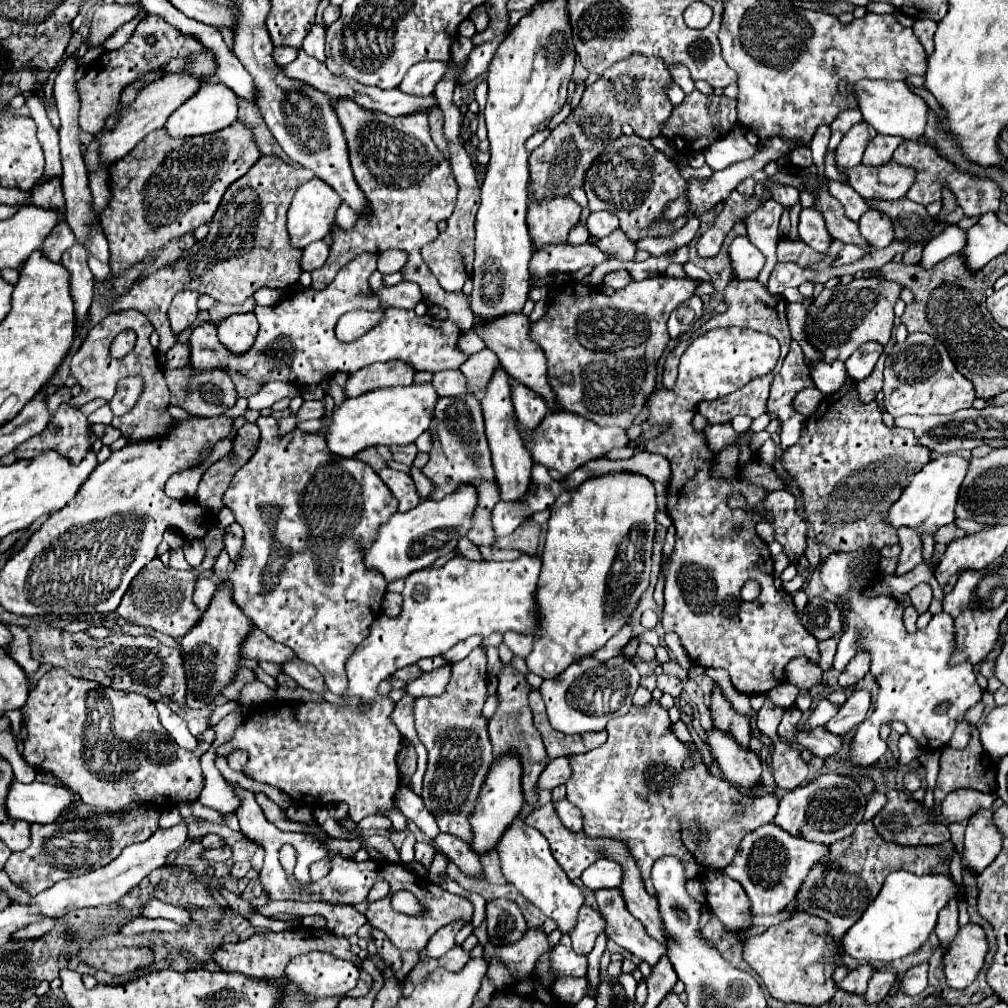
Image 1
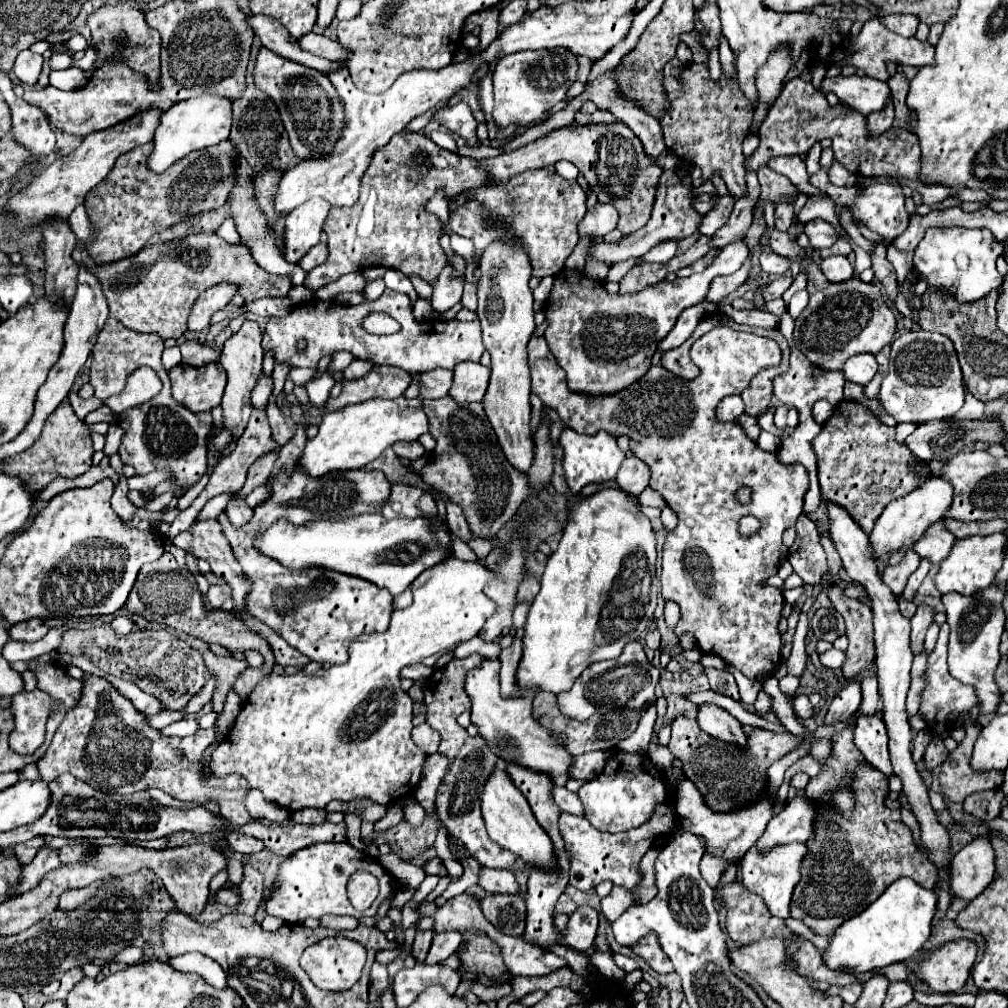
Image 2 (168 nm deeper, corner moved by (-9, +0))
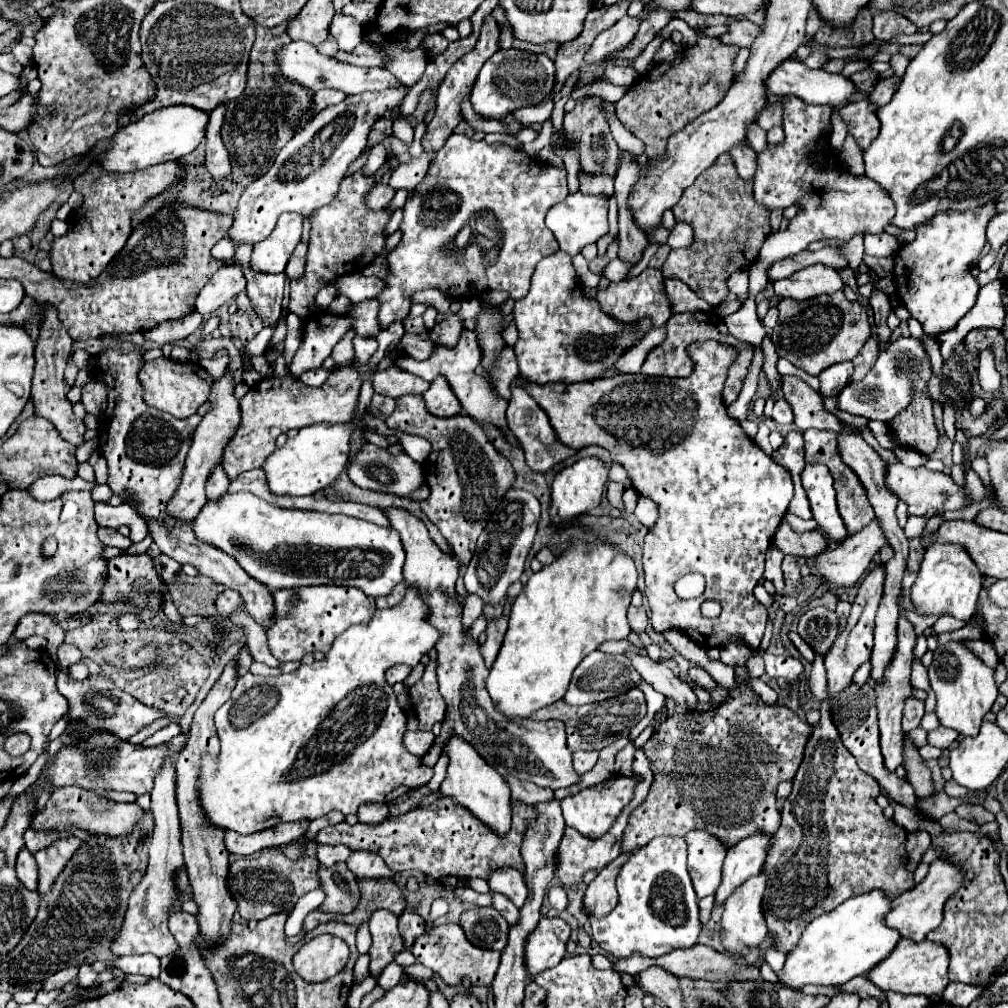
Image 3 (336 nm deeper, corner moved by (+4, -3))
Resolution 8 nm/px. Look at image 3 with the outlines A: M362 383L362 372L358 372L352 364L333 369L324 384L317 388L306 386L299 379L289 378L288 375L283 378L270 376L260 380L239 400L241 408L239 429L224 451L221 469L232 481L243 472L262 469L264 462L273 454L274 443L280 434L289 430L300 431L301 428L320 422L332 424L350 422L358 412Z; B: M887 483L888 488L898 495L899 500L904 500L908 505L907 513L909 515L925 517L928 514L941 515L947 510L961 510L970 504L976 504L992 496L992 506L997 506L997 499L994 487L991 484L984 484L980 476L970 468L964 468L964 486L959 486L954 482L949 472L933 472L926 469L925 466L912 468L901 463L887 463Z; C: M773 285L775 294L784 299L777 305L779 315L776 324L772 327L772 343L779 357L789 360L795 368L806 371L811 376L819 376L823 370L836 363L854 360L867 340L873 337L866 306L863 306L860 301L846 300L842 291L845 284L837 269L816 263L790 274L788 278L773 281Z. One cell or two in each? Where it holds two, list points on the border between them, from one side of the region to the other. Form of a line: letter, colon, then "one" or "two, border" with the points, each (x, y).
A: one
B: one
C: two, border (841, 291), (837, 289), (828, 294), (807, 297), (803, 300), (793, 297), (784, 298)

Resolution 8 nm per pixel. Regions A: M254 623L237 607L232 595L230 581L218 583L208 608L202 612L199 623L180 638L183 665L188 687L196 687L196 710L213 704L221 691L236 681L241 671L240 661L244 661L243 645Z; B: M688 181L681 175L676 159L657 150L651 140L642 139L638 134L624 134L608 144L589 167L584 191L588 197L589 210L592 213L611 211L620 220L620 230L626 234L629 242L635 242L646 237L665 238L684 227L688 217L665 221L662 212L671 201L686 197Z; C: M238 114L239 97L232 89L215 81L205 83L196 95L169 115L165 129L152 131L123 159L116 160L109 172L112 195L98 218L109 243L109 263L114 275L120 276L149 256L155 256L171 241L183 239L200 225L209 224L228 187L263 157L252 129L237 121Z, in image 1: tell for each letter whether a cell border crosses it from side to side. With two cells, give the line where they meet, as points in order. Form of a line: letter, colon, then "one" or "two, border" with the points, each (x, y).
A: one
B: one
C: two, border (236, 120), (213, 133), (190, 135), (187, 137), (172, 137), (164, 130)

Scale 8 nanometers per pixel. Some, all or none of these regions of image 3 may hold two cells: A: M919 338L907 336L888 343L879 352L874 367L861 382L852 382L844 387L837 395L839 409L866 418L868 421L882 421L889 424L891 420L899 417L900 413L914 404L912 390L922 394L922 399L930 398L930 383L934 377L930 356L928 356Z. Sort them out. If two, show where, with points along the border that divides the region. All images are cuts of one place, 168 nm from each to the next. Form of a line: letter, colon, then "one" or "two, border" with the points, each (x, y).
A: one

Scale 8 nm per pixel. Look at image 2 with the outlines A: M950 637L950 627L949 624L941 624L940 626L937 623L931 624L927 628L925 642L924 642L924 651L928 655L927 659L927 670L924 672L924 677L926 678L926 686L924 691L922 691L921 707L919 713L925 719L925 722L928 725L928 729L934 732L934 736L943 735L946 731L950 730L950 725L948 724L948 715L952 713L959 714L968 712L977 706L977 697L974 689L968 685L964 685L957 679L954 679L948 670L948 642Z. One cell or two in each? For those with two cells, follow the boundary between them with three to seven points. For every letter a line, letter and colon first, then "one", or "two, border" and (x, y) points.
A: two, border (939, 626), (936, 642), (928, 656)

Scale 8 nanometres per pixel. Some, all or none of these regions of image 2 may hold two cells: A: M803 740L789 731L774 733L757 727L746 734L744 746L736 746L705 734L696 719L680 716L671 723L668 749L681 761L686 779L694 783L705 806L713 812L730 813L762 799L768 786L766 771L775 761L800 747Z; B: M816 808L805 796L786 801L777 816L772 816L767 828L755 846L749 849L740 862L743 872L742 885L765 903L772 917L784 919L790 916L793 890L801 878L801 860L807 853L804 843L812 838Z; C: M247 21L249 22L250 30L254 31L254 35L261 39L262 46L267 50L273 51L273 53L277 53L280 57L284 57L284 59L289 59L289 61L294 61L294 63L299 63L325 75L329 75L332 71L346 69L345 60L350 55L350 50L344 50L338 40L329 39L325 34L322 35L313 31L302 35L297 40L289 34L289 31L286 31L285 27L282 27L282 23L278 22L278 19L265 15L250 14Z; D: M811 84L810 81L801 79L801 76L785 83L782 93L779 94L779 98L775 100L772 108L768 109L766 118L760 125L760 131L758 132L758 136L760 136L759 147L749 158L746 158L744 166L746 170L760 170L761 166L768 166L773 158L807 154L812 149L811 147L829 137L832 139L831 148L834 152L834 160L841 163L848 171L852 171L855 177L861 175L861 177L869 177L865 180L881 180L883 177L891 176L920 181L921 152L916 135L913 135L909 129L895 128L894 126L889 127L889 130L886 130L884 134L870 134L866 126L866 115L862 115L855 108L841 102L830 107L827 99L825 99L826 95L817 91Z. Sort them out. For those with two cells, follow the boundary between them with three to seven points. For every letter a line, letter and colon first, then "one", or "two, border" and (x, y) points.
A: one
B: two, border (803, 843), (788, 842), (780, 844), (764, 853), (754, 847)
C: two, border (299, 40), (298, 44), (312, 54), (326, 57), (332, 61), (344, 62)
D: one

